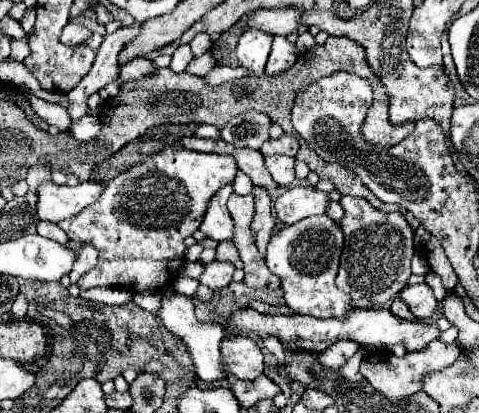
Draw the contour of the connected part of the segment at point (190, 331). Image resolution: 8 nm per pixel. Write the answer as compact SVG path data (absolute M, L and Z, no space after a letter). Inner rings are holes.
M174 293L170 299L164 299L162 309L160 309L160 319L162 319L162 325L170 333L182 337L182 341L186 343L186 349L188 349L192 361L194 361L194 371L202 381L214 383L214 381L220 381L220 379L228 379L226 363L224 363L222 351L220 351L220 335L224 335L224 327L216 325L216 323L198 321L194 317L194 301L192 301L192 297Z

